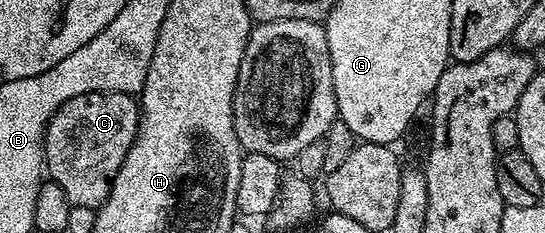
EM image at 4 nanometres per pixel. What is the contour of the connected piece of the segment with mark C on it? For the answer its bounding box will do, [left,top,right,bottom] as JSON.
[44,92,140,209]

